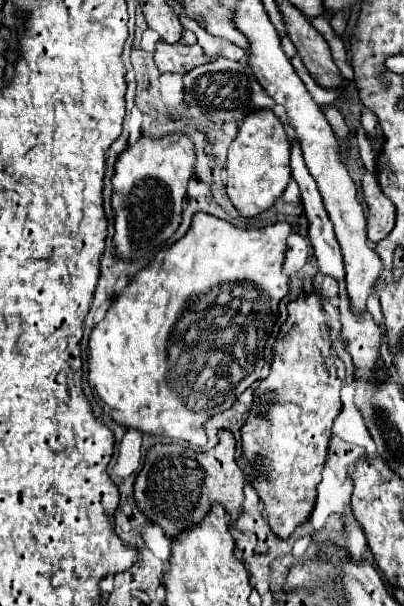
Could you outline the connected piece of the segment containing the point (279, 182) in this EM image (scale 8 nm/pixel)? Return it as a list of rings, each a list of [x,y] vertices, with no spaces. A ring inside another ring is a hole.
[[[255,111],[245,117],[227,155],[227,195],[243,217],[255,217],[267,211],[285,191],[289,171],[289,137],[281,119],[273,111]]]

